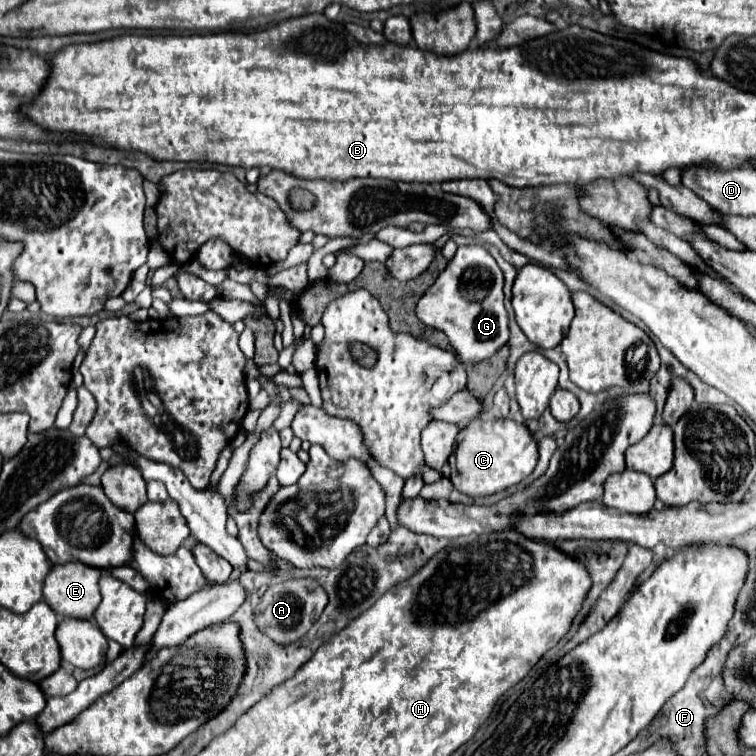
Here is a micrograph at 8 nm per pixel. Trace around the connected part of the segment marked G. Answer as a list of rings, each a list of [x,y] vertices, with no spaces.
[[[477,244],[459,246],[455,258],[419,300],[417,316],[423,324],[445,332],[463,366],[477,366],[489,360],[509,340],[503,306],[503,272],[495,258]]]

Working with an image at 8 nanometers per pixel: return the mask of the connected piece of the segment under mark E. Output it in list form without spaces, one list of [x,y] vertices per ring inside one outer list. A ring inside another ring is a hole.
[[[81,562],[53,566],[43,582],[43,598],[61,618],[91,618],[91,614],[97,610],[101,602],[97,586],[99,574],[101,570],[95,570],[93,566],[83,566]]]

